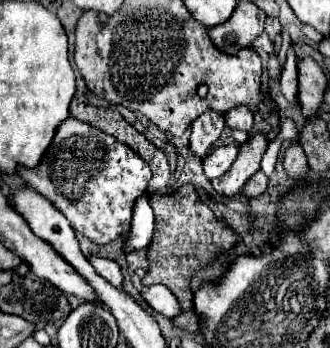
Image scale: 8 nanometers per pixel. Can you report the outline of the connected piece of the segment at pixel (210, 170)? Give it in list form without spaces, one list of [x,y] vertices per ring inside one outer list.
[[[228,144],[228,146],[218,146],[214,148],[206,160],[204,160],[204,174],[208,180],[220,178],[236,160],[238,156],[238,146],[236,144]]]

